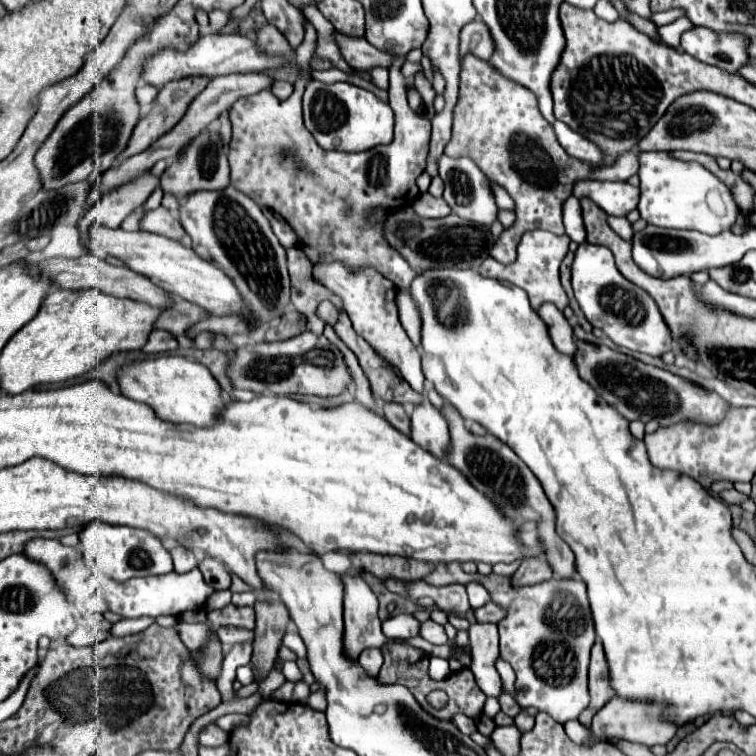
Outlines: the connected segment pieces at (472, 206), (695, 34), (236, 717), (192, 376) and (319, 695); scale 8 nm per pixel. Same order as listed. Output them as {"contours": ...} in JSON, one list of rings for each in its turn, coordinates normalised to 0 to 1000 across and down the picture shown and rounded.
{"contours":[[[[585,206],[579,212],[579,230],[587,238],[587,265],[598,275],[598,280],[614,291],[622,291],[635,299],[651,299],[651,294],[659,288],[659,272],[653,267],[653,257],[648,249],[648,238],[635,228],[630,217],[624,217],[622,209],[595,209]]],[[[921,34],[902,45],[899,61],[913,74],[966,98],[974,98],[976,90],[992,79],[992,50],[979,42],[944,42],[939,37]]],[[[302,944],[302,947],[288,950],[288,960],[299,960],[302,968],[307,968],[310,963],[317,963],[325,955],[328,955],[328,947],[325,944]]],[[[209,471],[167,481],[156,487],[153,503],[164,524],[196,534],[214,556],[230,561],[249,558],[257,563],[275,563],[299,534],[291,521],[291,511],[278,489],[265,479],[243,471]]],[[[423,910],[421,915],[410,918],[410,923],[407,923],[407,934],[415,937],[415,939],[431,939],[431,913]]]]}

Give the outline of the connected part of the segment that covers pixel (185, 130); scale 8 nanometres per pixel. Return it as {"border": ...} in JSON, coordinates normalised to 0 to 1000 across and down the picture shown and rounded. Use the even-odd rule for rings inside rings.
{"border":[[[354,98],[288,101],[288,103],[278,106],[275,114],[254,132],[254,138],[249,140],[249,146],[246,146],[246,151],[241,153],[241,159],[238,159],[225,175],[220,175],[214,183],[209,183],[209,185],[206,185],[198,196],[193,196],[190,201],[172,206],[156,225],[143,225],[143,228],[138,230],[138,238],[135,238],[135,246],[132,246],[135,257],[143,254],[143,251],[148,251],[148,249],[153,249],[156,243],[164,243],[167,238],[175,238],[177,233],[188,230],[190,225],[198,225],[198,222],[204,220],[204,214],[212,212],[212,209],[225,209],[225,212],[230,212],[230,209],[235,206],[235,201],[241,201],[241,196],[243,196],[257,180],[262,180],[280,159],[286,159],[296,146],[302,146],[315,130],[339,124],[339,122],[344,122],[344,119],[349,119],[349,116],[357,116],[357,111],[360,111],[360,103],[357,103]]]}

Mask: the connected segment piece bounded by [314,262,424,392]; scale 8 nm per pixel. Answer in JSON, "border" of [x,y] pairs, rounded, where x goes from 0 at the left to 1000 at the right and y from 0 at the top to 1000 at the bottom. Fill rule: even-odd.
{"border":[[[447,347],[418,349],[415,352],[415,368],[423,376],[429,376],[434,384],[439,384],[444,392],[452,394],[455,413],[463,418],[471,442],[479,444],[511,481],[524,487],[532,495],[532,500],[550,519],[558,519],[561,516],[558,513],[561,495],[556,489],[556,468],[526,423],[521,376],[516,370],[511,370],[508,365],[503,365],[495,354],[481,354],[481,357],[474,357],[466,362],[455,349],[447,349]]]}

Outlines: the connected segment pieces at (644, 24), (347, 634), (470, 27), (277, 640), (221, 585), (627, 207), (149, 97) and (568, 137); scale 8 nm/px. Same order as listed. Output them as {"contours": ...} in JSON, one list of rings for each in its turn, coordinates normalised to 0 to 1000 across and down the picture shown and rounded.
{"contours":[[[[836,19],[833,24],[836,24],[833,29],[836,29],[847,42],[852,42],[854,48],[860,48],[862,53],[873,53],[873,50],[870,50],[870,37],[868,37],[868,32],[862,32],[860,26],[849,26],[847,21],[839,21],[839,19]]],[[[455,762],[455,862],[460,873],[474,873],[479,860],[516,849],[503,831],[500,794],[479,765]]],[[[624,26],[616,32],[608,42],[608,74],[624,69],[627,74],[643,79],[653,71],[656,58],[651,53],[651,45],[646,34],[638,26]]],[[[341,794],[336,799],[336,810],[339,810],[339,831],[336,831],[333,884],[336,894],[349,899],[362,884],[362,876],[368,870],[368,860],[373,854],[373,844],[384,823],[384,812],[373,796],[352,796],[352,794]]],[[[272,738],[262,746],[270,767],[283,778],[283,780],[302,780],[304,778],[304,759],[299,749],[283,738]]],[[[770,238],[757,249],[762,262],[786,265],[804,286],[831,286],[847,265],[847,249],[831,241],[794,241],[794,238]]],[[[190,111],[190,114],[183,116],[180,127],[183,127],[183,135],[188,138],[188,143],[193,146],[193,143],[204,135],[204,130],[209,127],[209,116],[204,116],[204,114],[198,114],[198,111]]],[[[735,161],[733,164],[733,175],[738,180],[741,193],[759,209],[772,212],[778,217],[791,217],[796,214],[796,201],[791,198],[788,190],[783,190],[780,185],[775,185],[772,180],[767,180],[765,175],[757,175],[754,169],[749,169],[749,164]]]]}

